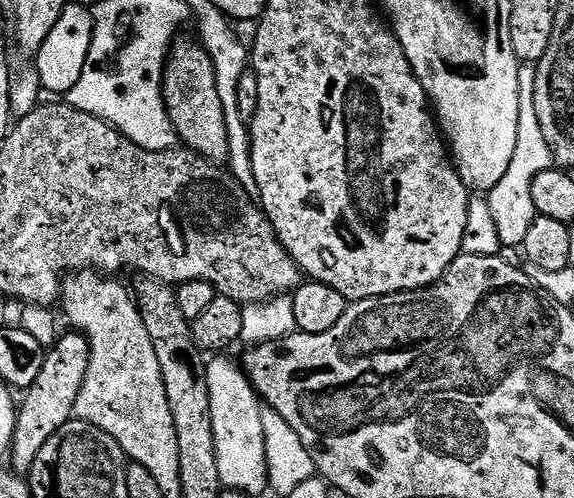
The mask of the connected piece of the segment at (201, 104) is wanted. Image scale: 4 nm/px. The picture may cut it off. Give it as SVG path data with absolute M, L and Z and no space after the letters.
M185 37L182 41L174 40L168 46L161 74L161 94L180 144L213 164L224 166L229 160L227 119L224 117L223 102L219 99L211 55L199 40Z

